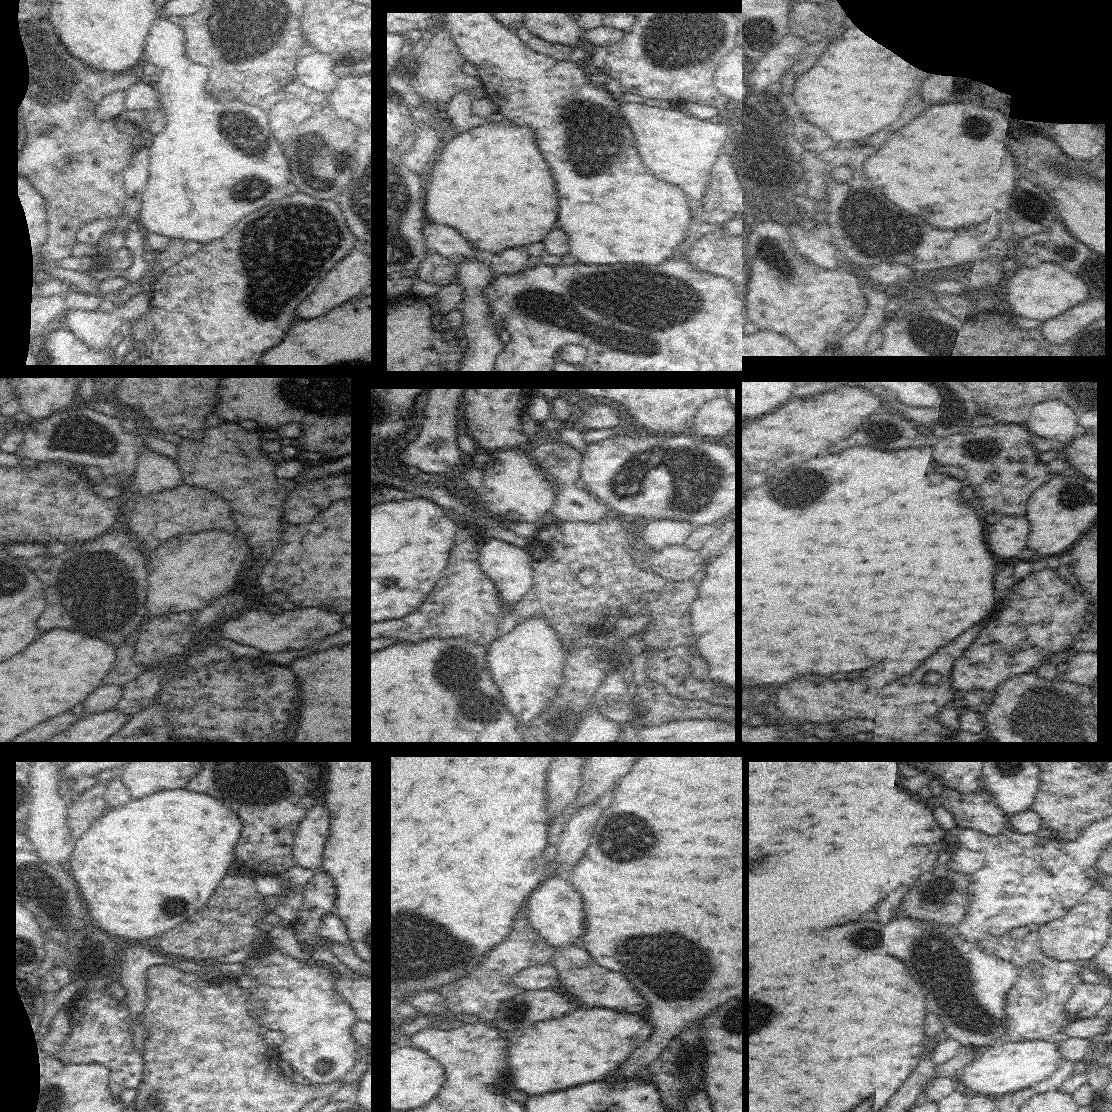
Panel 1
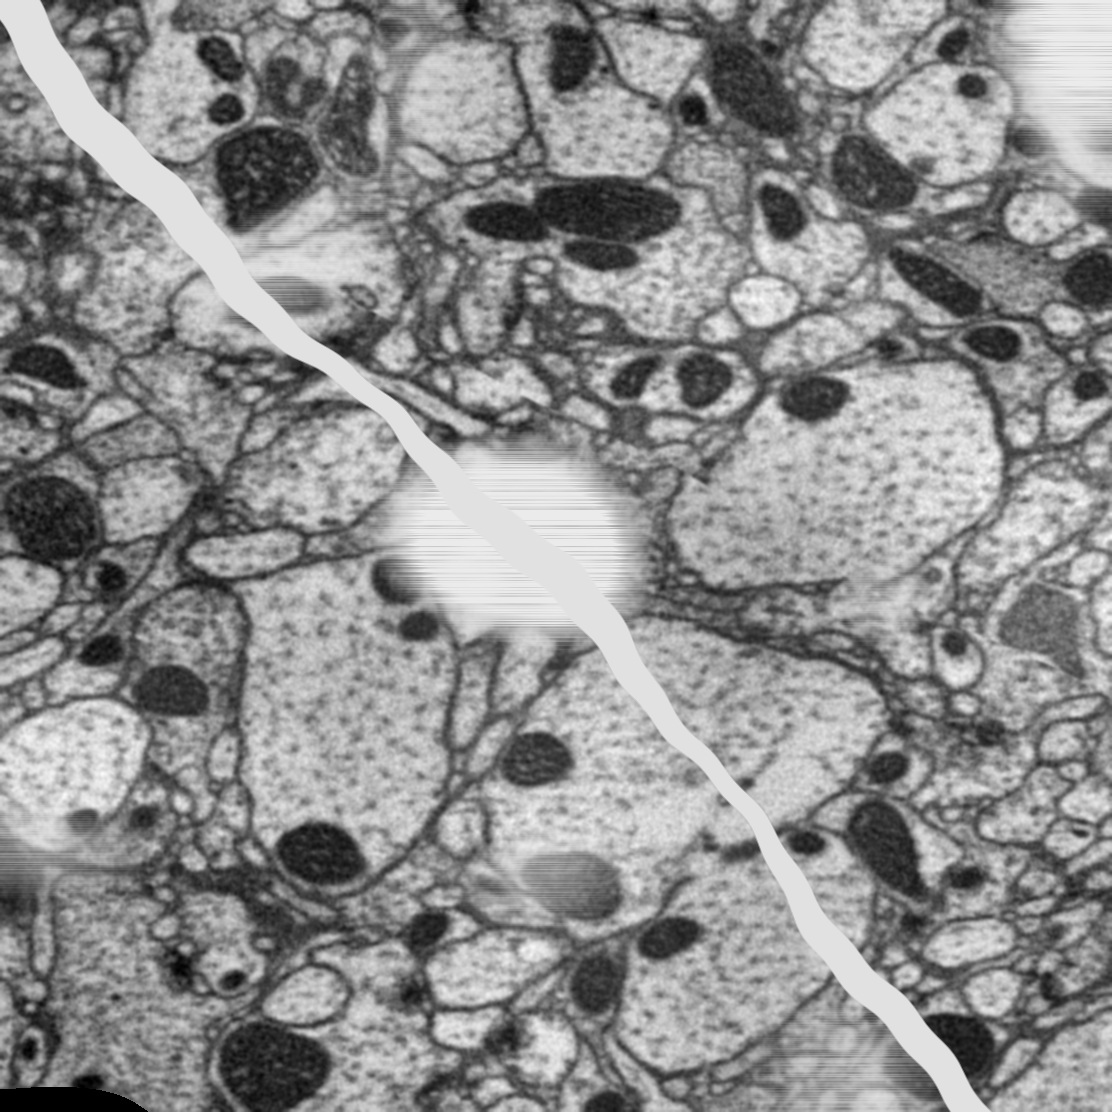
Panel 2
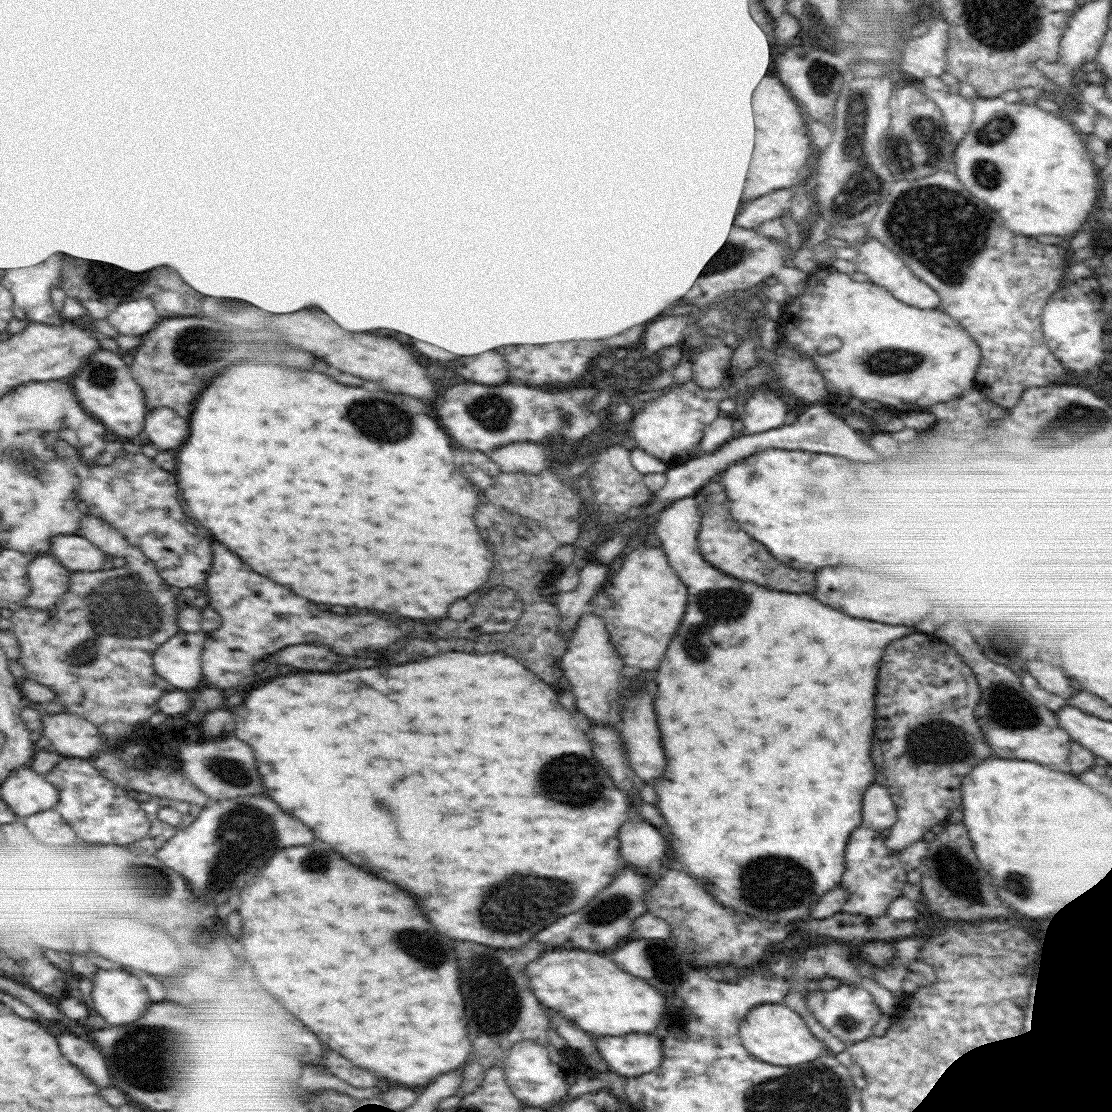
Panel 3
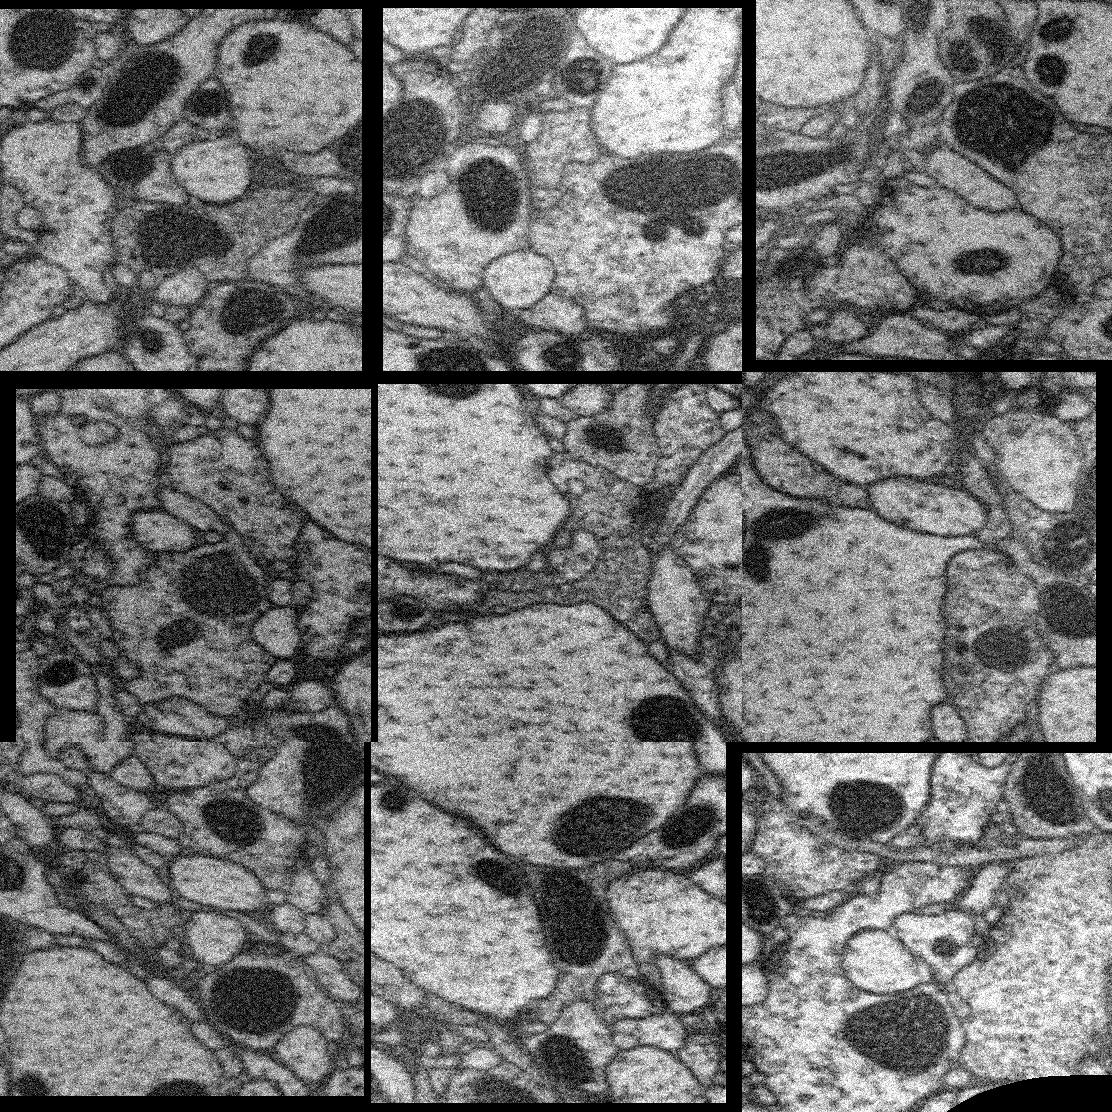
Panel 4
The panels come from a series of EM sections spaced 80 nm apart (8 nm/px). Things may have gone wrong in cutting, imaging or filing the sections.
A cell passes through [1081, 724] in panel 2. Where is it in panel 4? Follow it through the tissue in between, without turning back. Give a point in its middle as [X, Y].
[180, 717]

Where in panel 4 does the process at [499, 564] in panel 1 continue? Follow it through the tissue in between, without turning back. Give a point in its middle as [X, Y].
[834, 617]

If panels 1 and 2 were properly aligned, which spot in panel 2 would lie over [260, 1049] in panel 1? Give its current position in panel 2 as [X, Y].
[164, 965]

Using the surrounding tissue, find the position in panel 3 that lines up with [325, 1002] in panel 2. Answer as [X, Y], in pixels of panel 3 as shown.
[760, 1041]

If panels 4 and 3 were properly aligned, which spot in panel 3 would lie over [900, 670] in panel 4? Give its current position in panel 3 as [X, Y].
[832, 754]

